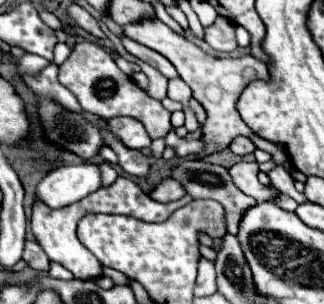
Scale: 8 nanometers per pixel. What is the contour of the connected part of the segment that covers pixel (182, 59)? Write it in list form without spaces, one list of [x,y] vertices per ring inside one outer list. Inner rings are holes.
[[[156,16],[142,18],[134,24],[128,24],[122,28],[126,36],[132,40],[160,52],[166,56],[174,68],[178,70],[178,76],[190,86],[192,96],[204,106],[206,110],[206,122],[202,124],[202,140],[204,140],[204,150],[198,154],[198,158],[210,156],[214,152],[220,152],[230,146],[230,142],[237,136],[248,136],[258,149],[266,151],[272,155],[272,160],[278,165],[284,164],[288,160],[285,150],[279,148],[276,144],[268,142],[256,136],[250,128],[244,123],[238,111],[236,111],[236,102],[242,90],[254,82],[254,80],[268,80],[268,68],[264,62],[258,62],[252,56],[242,56],[242,58],[216,58],[206,54],[202,48],[198,48],[194,42],[186,40],[182,34],[170,30],[162,20]]]

